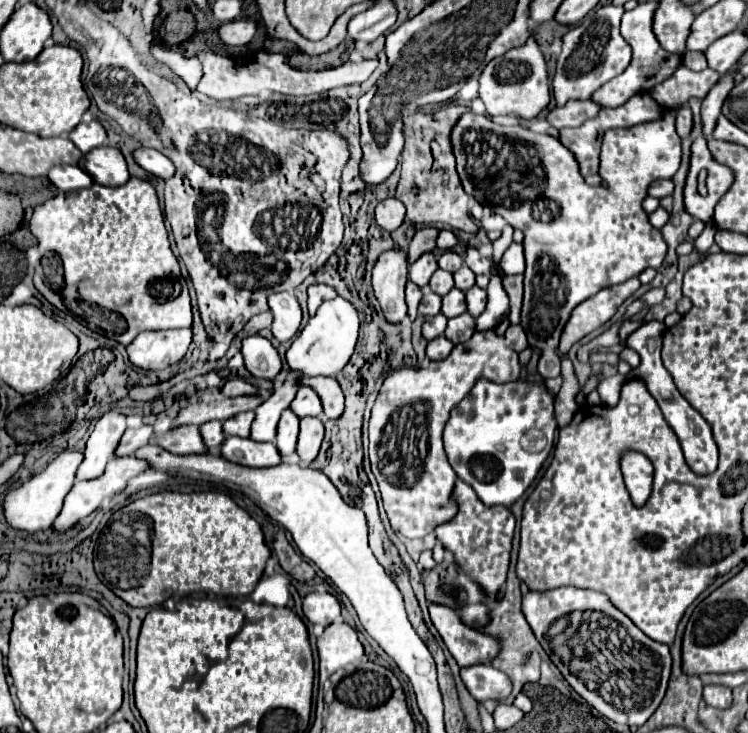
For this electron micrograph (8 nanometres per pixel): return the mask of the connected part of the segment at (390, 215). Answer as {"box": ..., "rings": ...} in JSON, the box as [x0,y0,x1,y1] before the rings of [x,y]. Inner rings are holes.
{"box":[376,197,404,231],"rings":[[[390,197],[390,199],[384,199],[378,207],[376,207],[376,223],[386,229],[386,231],[396,231],[404,221],[404,205]]]}

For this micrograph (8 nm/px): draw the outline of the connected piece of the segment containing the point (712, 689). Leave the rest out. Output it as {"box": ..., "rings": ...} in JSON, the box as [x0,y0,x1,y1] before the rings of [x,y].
{"box":[704,685,732,709],"rings":[[[706,685],[704,701],[716,709],[728,709],[732,705],[732,689],[724,685]]]}

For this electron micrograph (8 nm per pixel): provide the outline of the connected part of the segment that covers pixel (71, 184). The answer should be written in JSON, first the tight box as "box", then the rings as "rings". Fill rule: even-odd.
{"box":[48,165,92,191],"rings":[[[56,165],[48,177],[60,191],[76,191],[92,185],[92,177],[78,165]]]}

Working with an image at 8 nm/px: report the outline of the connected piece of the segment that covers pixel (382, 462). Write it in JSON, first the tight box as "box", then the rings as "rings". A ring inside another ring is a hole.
{"box":[368,331,518,539],"rings":[[[476,331],[470,341],[458,343],[446,359],[430,361],[426,369],[400,367],[384,379],[372,407],[368,453],[386,515],[396,533],[408,539],[420,539],[438,525],[454,519],[458,505],[454,505],[452,497],[458,477],[442,445],[442,431],[450,419],[450,411],[470,393],[478,379],[506,383],[518,377],[518,353],[508,349],[504,337],[498,337],[494,331]]]}

